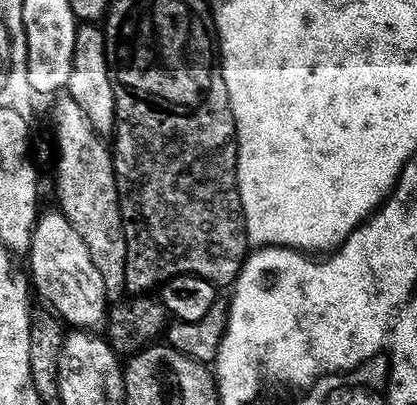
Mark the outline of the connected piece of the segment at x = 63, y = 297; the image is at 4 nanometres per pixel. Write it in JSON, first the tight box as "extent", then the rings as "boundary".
{"extent":[28,227,108,330],"boundary":[[[35,227],[28,257],[30,272],[34,275],[34,288],[38,291],[39,298],[42,299],[39,301],[49,308],[60,321],[65,322],[67,325],[70,323],[74,327],[71,329],[96,330],[92,328],[98,328],[101,324],[103,327],[108,320],[108,301],[104,290],[104,280],[100,278],[100,270],[96,270],[96,266],[88,254],[88,248],[84,246],[84,242],[72,227],[42,227]]]}

